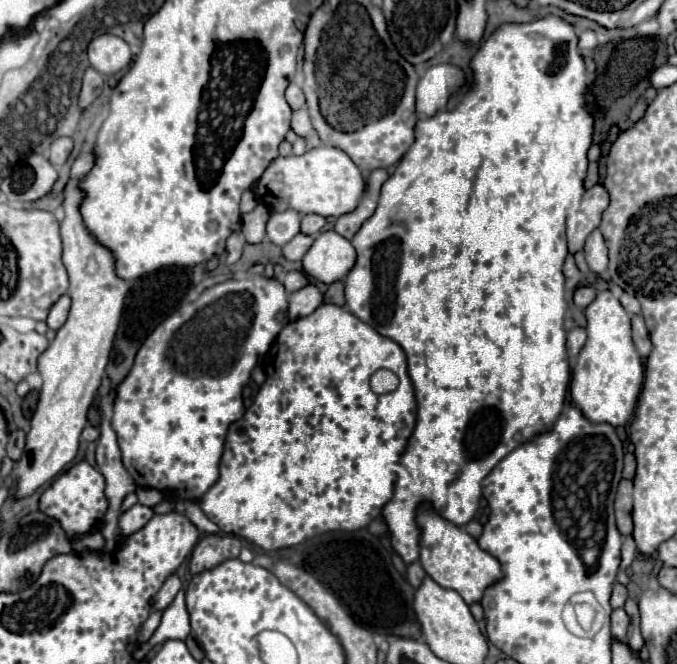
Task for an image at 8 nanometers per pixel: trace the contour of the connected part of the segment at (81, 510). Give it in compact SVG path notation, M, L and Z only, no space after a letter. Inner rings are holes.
M79 462L67 472L63 472L43 494L39 500L39 510L49 514L51 518L57 518L61 522L61 528L73 538L73 534L81 534L81 530L97 530L101 526L101 518L107 510L107 498L105 498L105 480L101 478L101 472L87 462Z

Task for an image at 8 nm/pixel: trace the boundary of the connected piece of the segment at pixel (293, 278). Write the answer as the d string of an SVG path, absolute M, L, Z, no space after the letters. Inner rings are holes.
M293 270L293 272L287 272L287 274L283 276L283 286L287 288L287 292L295 292L295 290L307 286L307 284L309 284L309 278L307 278L305 272Z

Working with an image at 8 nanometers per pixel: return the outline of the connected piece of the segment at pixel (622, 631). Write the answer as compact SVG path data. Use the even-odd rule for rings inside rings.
M617 608L613 610L611 614L611 634L619 640L625 640L625 634L627 634L627 628L629 628L629 616L623 608Z

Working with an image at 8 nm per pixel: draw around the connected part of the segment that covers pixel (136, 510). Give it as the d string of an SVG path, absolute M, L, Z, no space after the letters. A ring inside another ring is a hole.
M143 504L131 506L119 518L119 534L129 536L129 534L137 532L141 526L145 526L145 522L149 522L151 516L153 516L153 510L149 506L143 506Z

